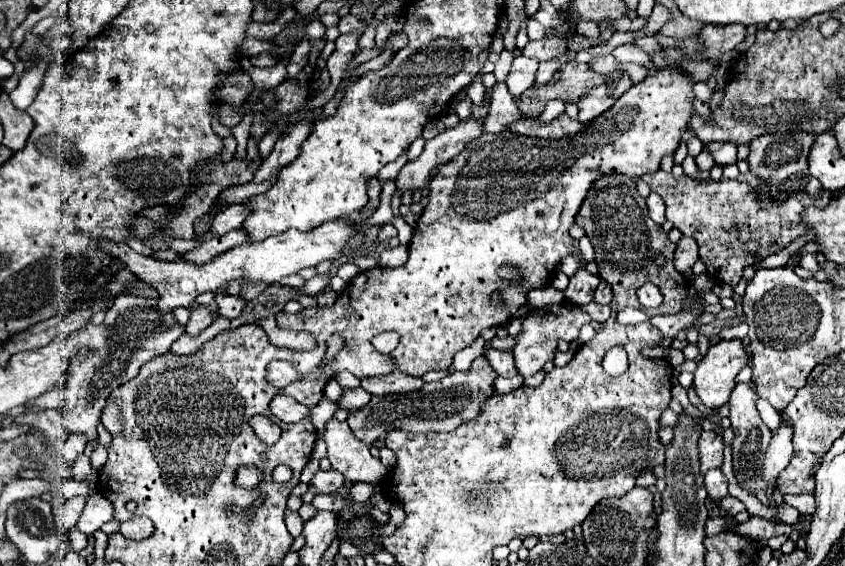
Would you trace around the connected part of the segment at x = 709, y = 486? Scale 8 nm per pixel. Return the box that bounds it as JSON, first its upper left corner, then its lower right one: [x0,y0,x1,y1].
[704,469,728,499]

